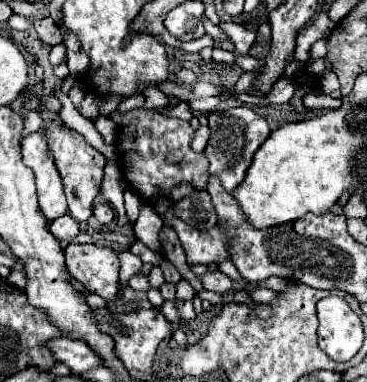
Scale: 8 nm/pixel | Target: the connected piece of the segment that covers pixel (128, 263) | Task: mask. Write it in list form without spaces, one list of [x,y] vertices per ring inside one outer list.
[[[121,252],[119,256],[121,256],[121,274],[119,276],[121,276],[121,286],[125,288],[127,286],[127,280],[141,270],[143,262],[141,262],[139,256],[135,256],[131,252]]]

